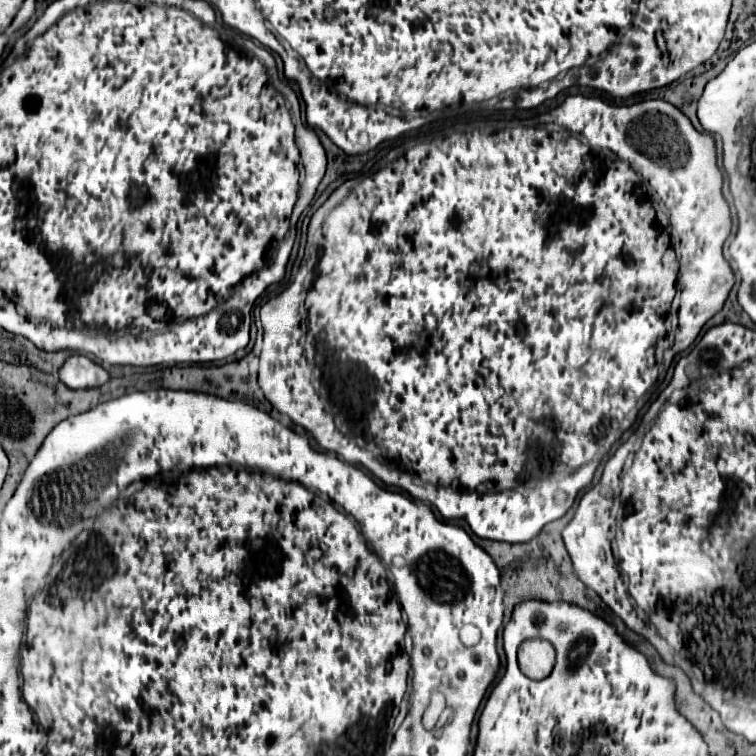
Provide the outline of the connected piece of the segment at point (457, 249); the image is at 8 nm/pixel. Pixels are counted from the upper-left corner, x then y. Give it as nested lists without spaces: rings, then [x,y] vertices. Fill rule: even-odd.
[[[569,95],[557,109],[543,115],[543,125],[511,127],[497,133],[481,131],[478,123],[472,124],[471,119],[464,128],[462,120],[467,119],[460,116],[455,131],[447,137],[436,137],[438,133],[433,133],[431,140],[427,136],[420,137],[409,149],[393,149],[391,153],[395,153],[397,159],[391,159],[363,181],[349,179],[344,182],[313,213],[307,230],[307,246],[317,245],[321,253],[317,261],[311,263],[313,281],[309,289],[304,282],[306,274],[299,274],[298,270],[293,283],[261,307],[265,335],[259,361],[259,387],[267,401],[295,425],[309,431],[319,447],[339,453],[345,461],[361,463],[383,483],[399,487],[419,501],[431,503],[445,519],[463,519],[481,539],[527,543],[537,537],[547,523],[561,519],[571,509],[579,489],[585,489],[593,481],[597,465],[618,440],[607,437],[611,433],[618,433],[616,436],[619,437],[634,424],[639,399],[659,375],[657,347],[667,343],[667,339],[671,341],[669,349],[663,353],[663,363],[668,368],[676,354],[692,345],[703,325],[723,309],[729,291],[735,285],[735,273],[723,257],[723,245],[731,233],[731,213],[721,191],[723,175],[717,167],[715,139],[701,133],[699,141],[699,131],[691,121],[663,99],[619,107],[607,105],[595,97]],[[677,273],[681,307],[677,331],[671,337],[667,319],[677,293]],[[301,321],[305,327],[305,341],[313,347],[313,351],[305,355],[301,347]],[[343,352],[347,361],[351,361],[351,375],[343,375]],[[307,363],[315,369],[313,385],[317,393],[311,385],[311,369]]]

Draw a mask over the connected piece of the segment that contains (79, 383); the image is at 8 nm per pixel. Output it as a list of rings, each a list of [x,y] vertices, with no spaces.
[[[73,355],[67,359],[59,371],[59,377],[71,389],[93,389],[109,381],[109,373],[99,363],[83,355]]]

